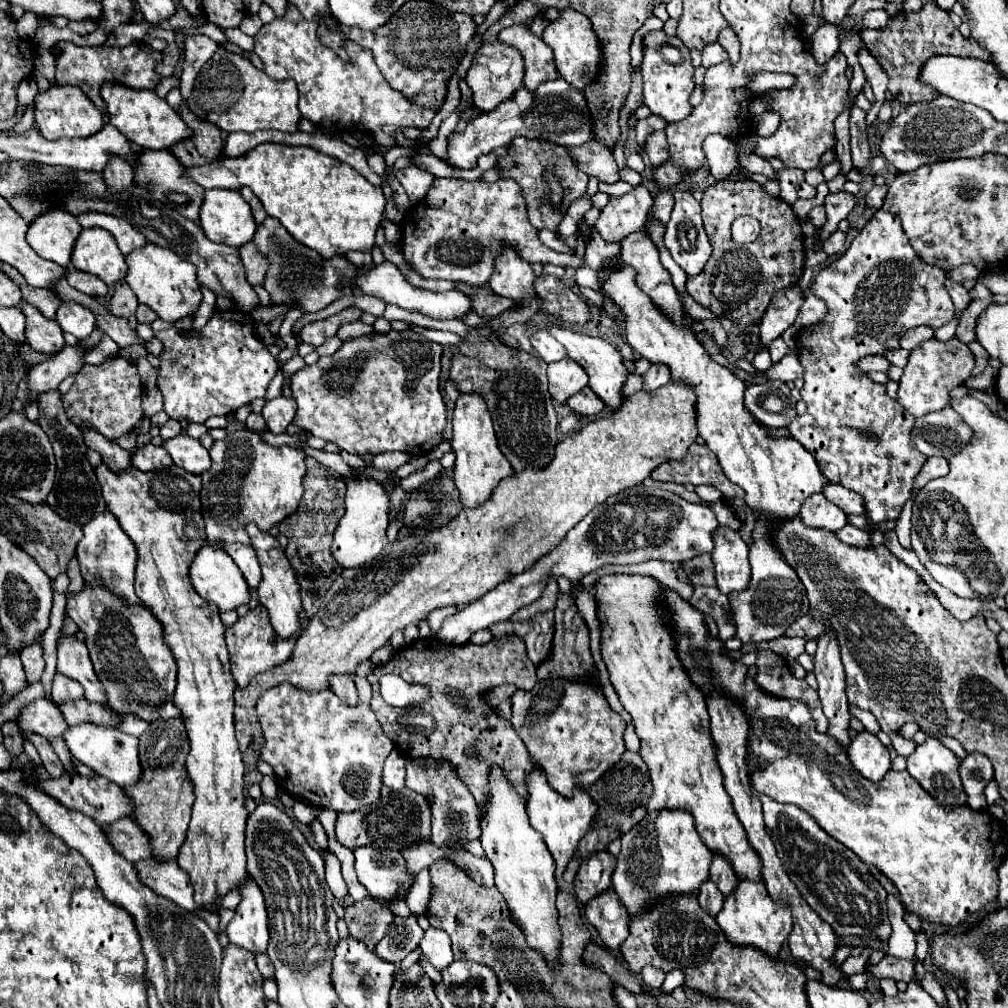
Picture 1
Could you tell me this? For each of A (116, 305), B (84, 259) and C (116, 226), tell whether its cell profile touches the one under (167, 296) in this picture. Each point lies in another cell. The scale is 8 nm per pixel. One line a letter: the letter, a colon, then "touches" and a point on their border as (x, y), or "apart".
A: touches (132, 290)
B: touches (127, 267)
C: touches (137, 248)

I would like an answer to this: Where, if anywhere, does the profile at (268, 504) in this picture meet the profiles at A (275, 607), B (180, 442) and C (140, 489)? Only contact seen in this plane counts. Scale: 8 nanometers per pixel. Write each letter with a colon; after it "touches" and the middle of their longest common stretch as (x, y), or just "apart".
A: touches (256, 526)
B: touches (211, 462)
C: touches (201, 509)

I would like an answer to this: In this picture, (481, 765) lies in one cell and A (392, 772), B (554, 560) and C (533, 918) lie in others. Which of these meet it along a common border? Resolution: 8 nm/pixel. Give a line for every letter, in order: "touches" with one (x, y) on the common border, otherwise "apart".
A: touches (400, 751)
B: touches (449, 644)
C: touches (507, 777)

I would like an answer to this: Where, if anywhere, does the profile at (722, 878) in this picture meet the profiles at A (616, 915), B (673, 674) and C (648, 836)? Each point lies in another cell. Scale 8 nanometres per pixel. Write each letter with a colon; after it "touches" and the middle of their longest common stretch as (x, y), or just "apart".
A: apart
B: touches (728, 864)
C: touches (709, 867)

